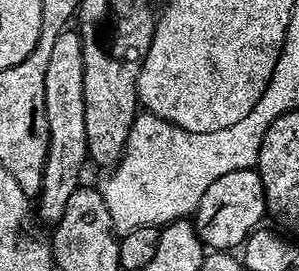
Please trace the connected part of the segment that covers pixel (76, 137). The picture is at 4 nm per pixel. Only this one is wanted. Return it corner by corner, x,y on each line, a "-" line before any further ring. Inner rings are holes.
68,29
57,37
53,45
53,54
49,57
49,65
45,69
45,113
49,121
49,149
43,170
43,184
37,196
37,215
50,221
58,221
65,213
65,205
69,197
81,186
79,174
83,166
88,166
87,138
85,137
85,73
83,72
83,41
78,30

